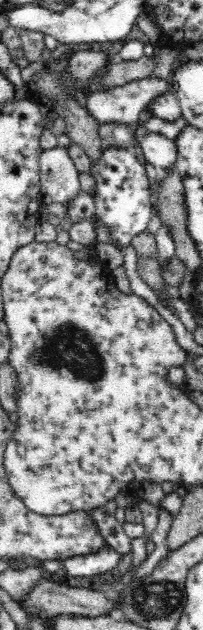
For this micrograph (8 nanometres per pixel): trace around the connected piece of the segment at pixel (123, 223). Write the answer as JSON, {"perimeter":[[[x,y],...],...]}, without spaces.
{"perimeter":[[[110,144],[103,146],[96,159],[90,159],[88,172],[95,180],[95,189],[93,193],[79,191],[64,202],[67,220],[72,225],[89,222],[95,231],[98,222],[108,230],[111,246],[123,252],[132,246],[137,236],[147,231],[147,224],[152,218],[152,204],[149,202],[151,191],[145,169],[135,152]]]}

